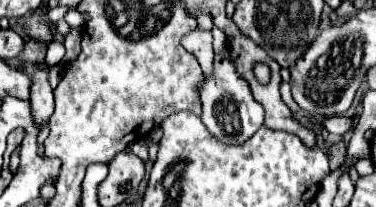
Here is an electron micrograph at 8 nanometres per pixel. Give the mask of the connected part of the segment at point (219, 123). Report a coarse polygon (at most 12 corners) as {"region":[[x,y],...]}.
{"region":[[234,66],[198,86],[202,122],[228,144],[246,142],[264,108]]}

